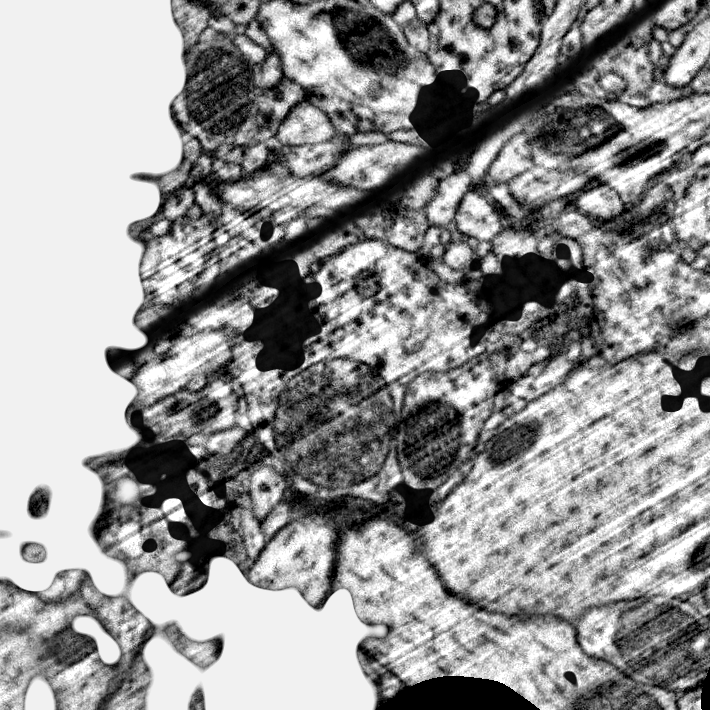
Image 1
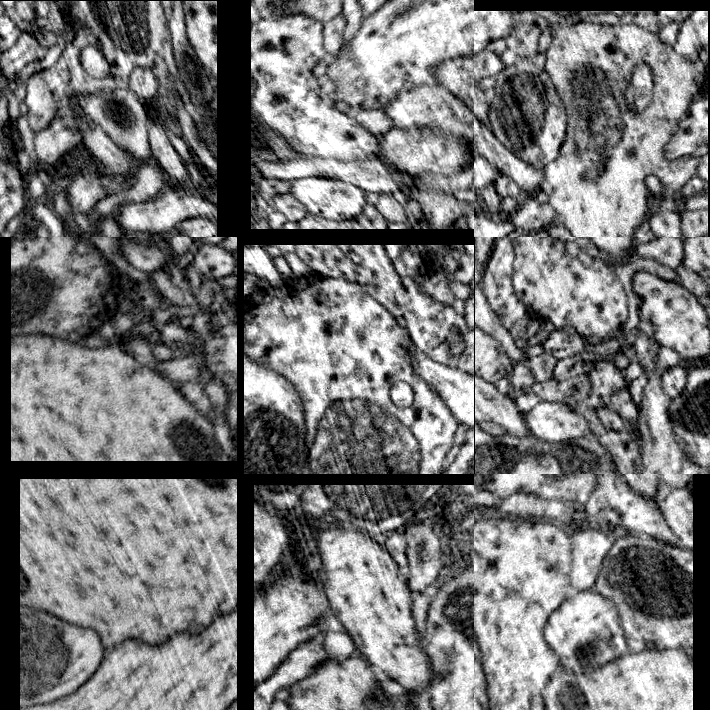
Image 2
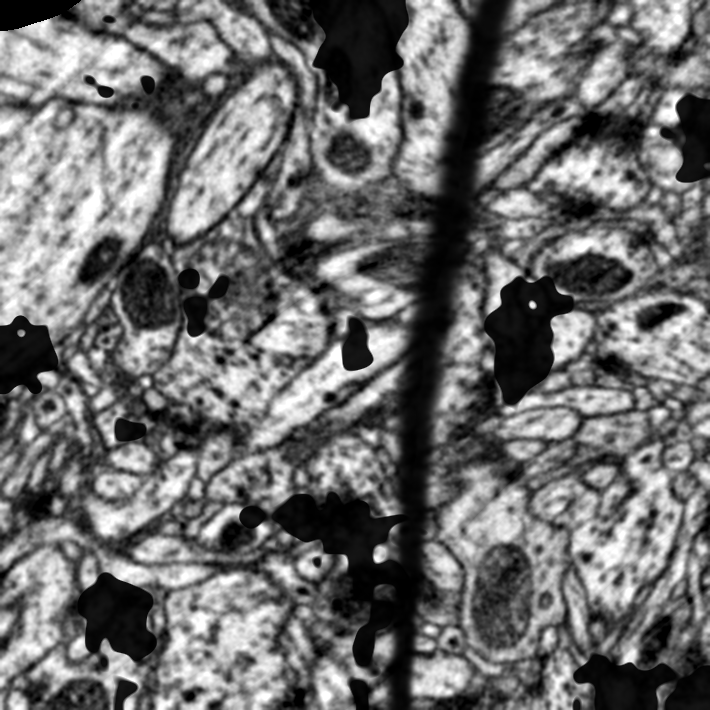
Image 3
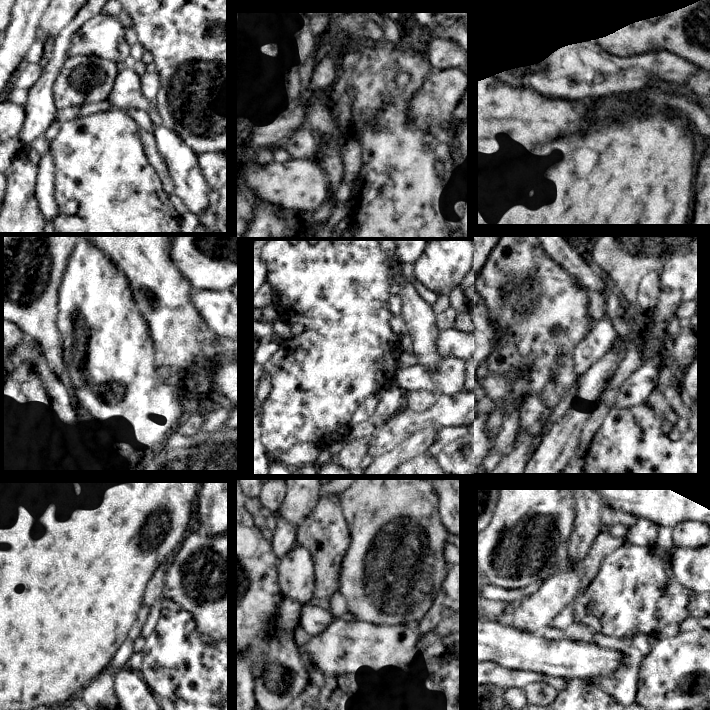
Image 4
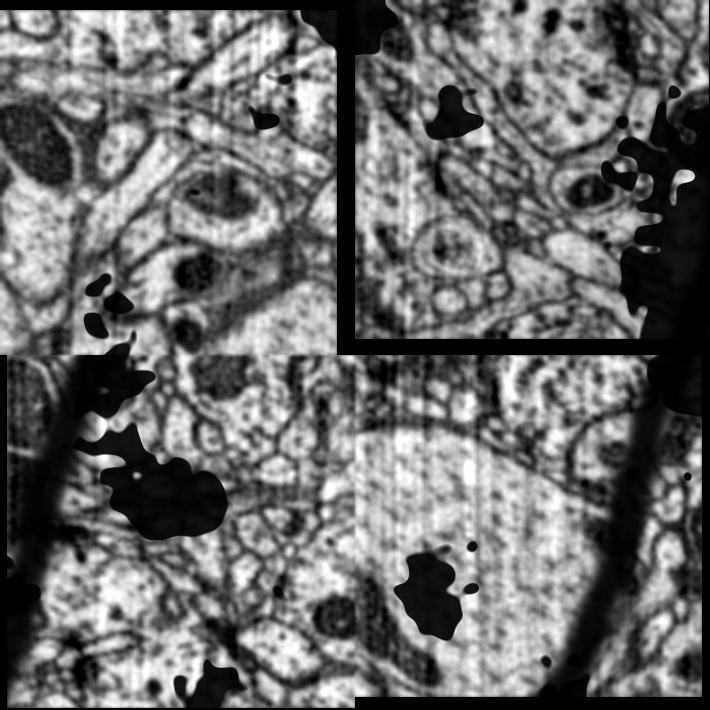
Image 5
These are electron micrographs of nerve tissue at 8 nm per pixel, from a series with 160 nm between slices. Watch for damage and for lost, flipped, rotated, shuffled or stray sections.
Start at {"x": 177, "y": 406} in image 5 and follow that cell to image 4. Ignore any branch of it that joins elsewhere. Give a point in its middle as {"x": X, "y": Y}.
{"x": 450, "y": 491}

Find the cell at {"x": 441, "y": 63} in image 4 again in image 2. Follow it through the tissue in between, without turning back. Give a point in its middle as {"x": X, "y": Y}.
{"x": 252, "y": 260}

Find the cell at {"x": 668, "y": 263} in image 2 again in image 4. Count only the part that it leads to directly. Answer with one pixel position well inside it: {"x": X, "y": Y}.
{"x": 446, "y": 377}

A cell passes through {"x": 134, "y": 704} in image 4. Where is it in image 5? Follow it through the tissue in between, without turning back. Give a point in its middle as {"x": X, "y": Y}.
{"x": 465, "y": 406}

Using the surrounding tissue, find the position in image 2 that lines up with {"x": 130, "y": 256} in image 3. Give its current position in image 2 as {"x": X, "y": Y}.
{"x": 260, "y": 492}

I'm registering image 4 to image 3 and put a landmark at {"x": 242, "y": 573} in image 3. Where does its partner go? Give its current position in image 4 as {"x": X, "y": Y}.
{"x": 106, "y": 105}

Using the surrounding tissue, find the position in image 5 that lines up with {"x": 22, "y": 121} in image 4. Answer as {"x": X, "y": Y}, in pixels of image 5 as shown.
{"x": 509, "y": 185}

